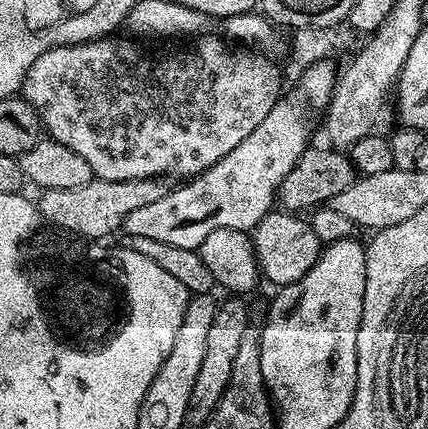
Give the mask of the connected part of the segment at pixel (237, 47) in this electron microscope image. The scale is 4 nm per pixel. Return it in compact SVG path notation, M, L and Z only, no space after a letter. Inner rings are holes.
M202 33L200 36L186 41L189 43L182 50L173 50L170 54L157 54L154 58L149 54L144 54L135 43L128 42L128 40L133 41L128 37L125 39L117 38L119 36L106 36L87 43L56 46L43 52L43 56L39 56L39 60L35 60L35 64L31 64L31 68L27 68L27 76L23 80L19 94L40 118L40 125L43 127L44 133L59 144L71 148L71 152L83 156L83 160L87 160L87 164L91 164L94 178L102 178L112 182L139 180L140 178L177 178L173 180L196 178L198 174L211 168L219 160L223 160L223 156L227 156L227 152L231 152L231 148L235 148L235 144L239 144L247 136L251 136L251 132L255 132L255 128L259 128L259 124L263 124L267 112L271 112L271 108L283 94L281 74L271 59L261 55L264 53L253 48L246 48L241 44L230 44L224 37L221 37L222 39L216 38L215 35L209 33Z

